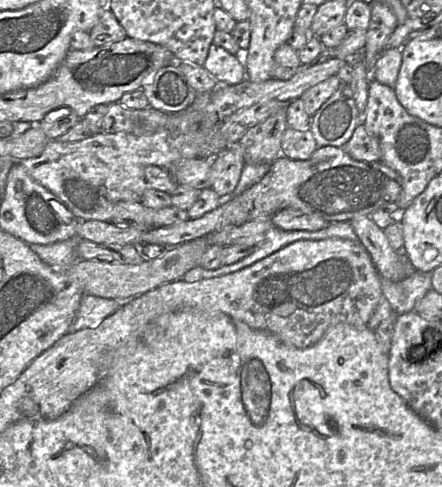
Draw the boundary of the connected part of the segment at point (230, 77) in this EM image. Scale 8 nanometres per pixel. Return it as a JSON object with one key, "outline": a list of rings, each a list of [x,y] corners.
{"outline":[[[213,43],[209,47],[203,67],[218,85],[235,85],[246,78],[241,57],[232,55]]]}

